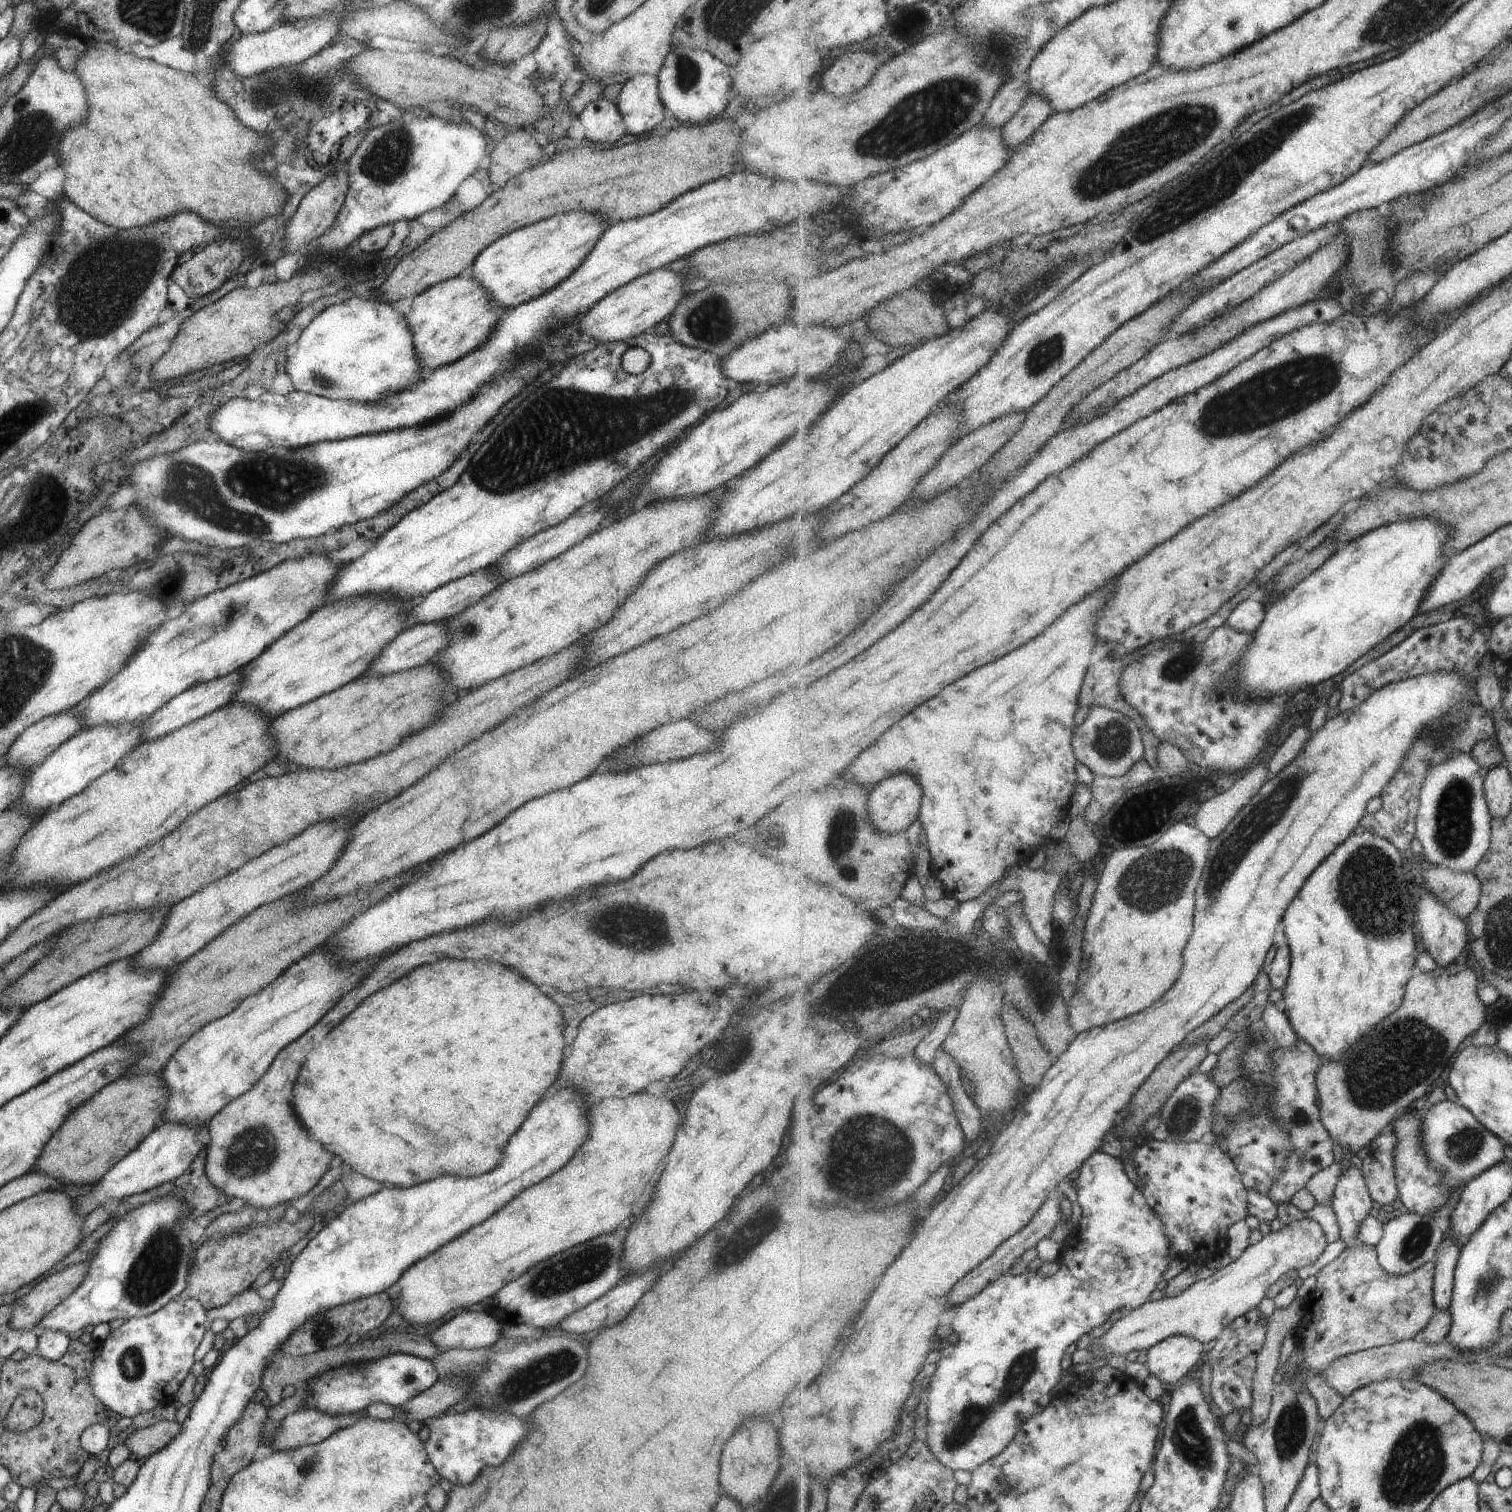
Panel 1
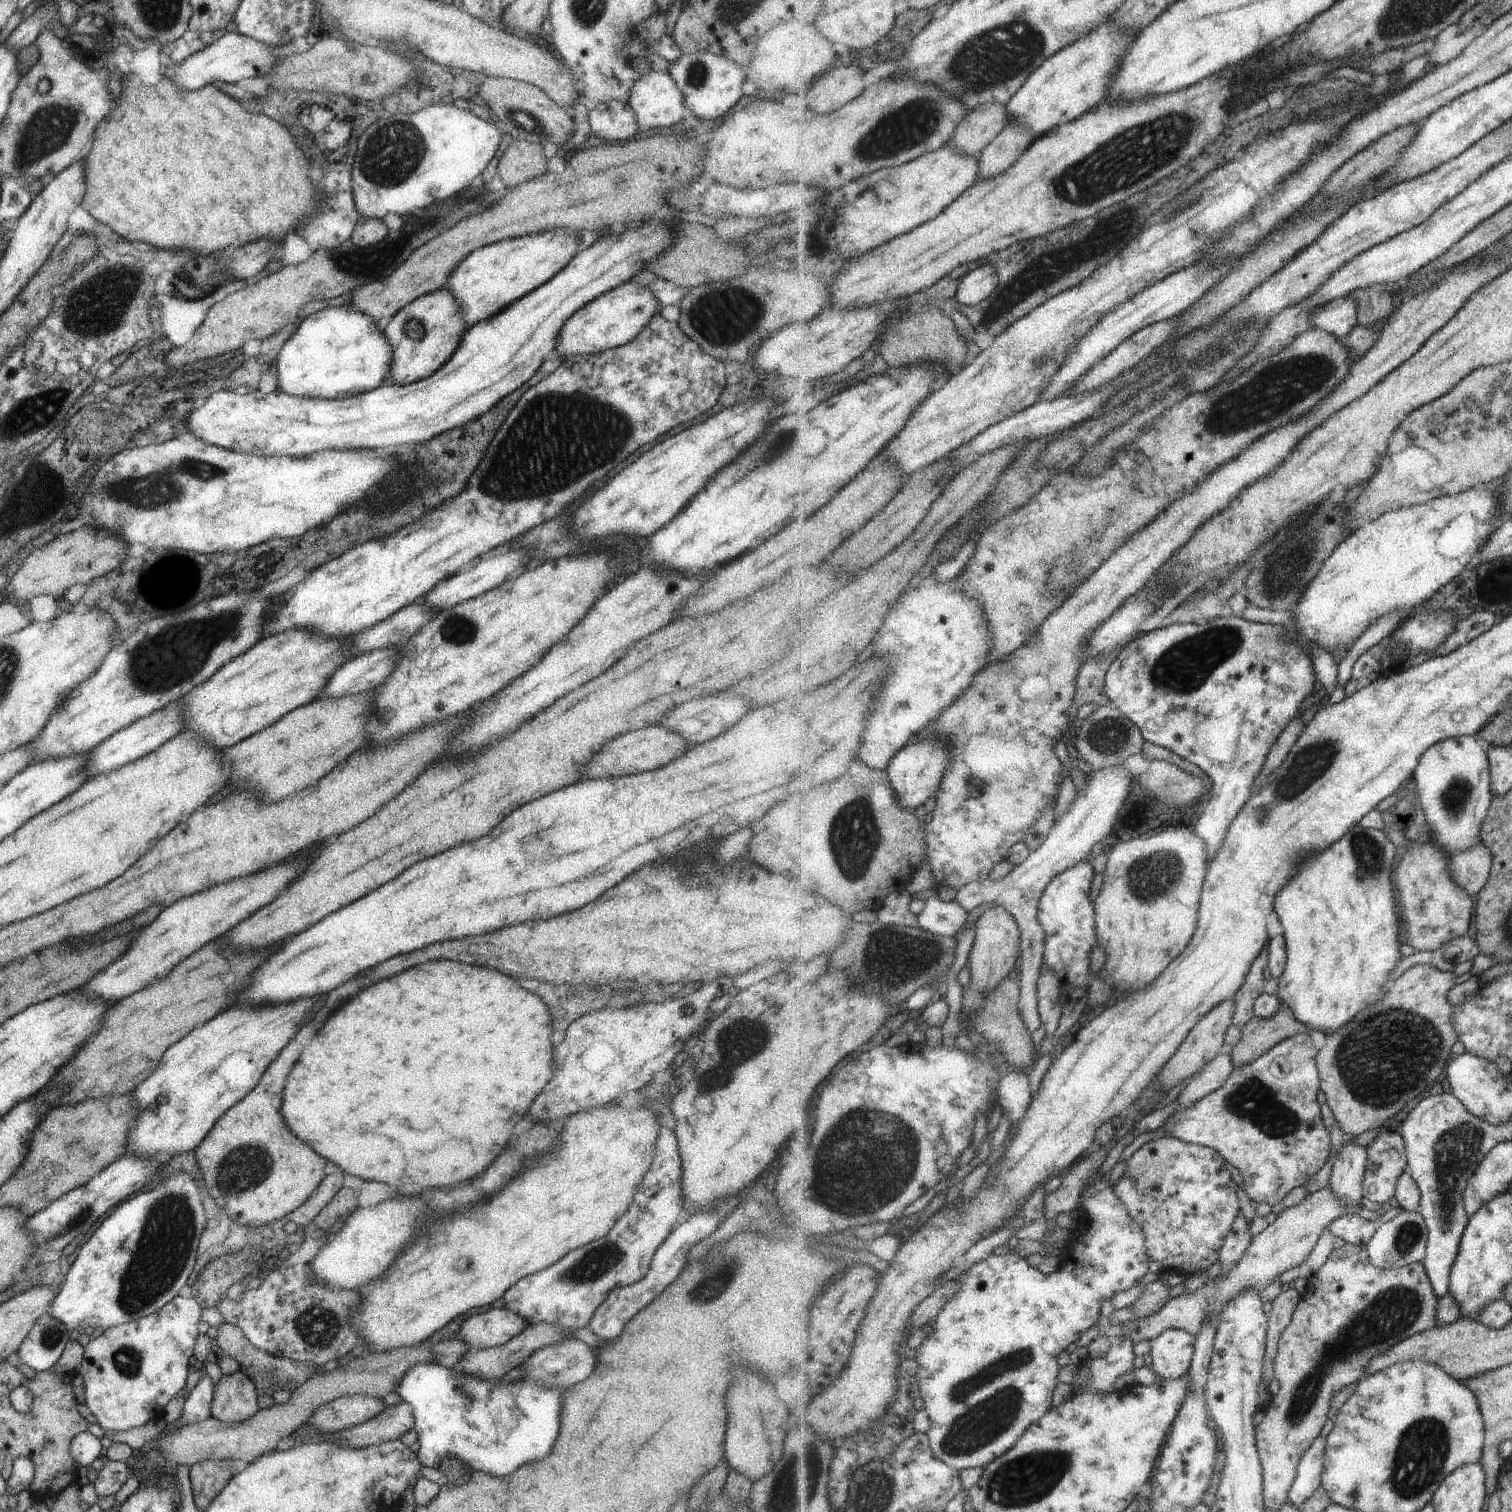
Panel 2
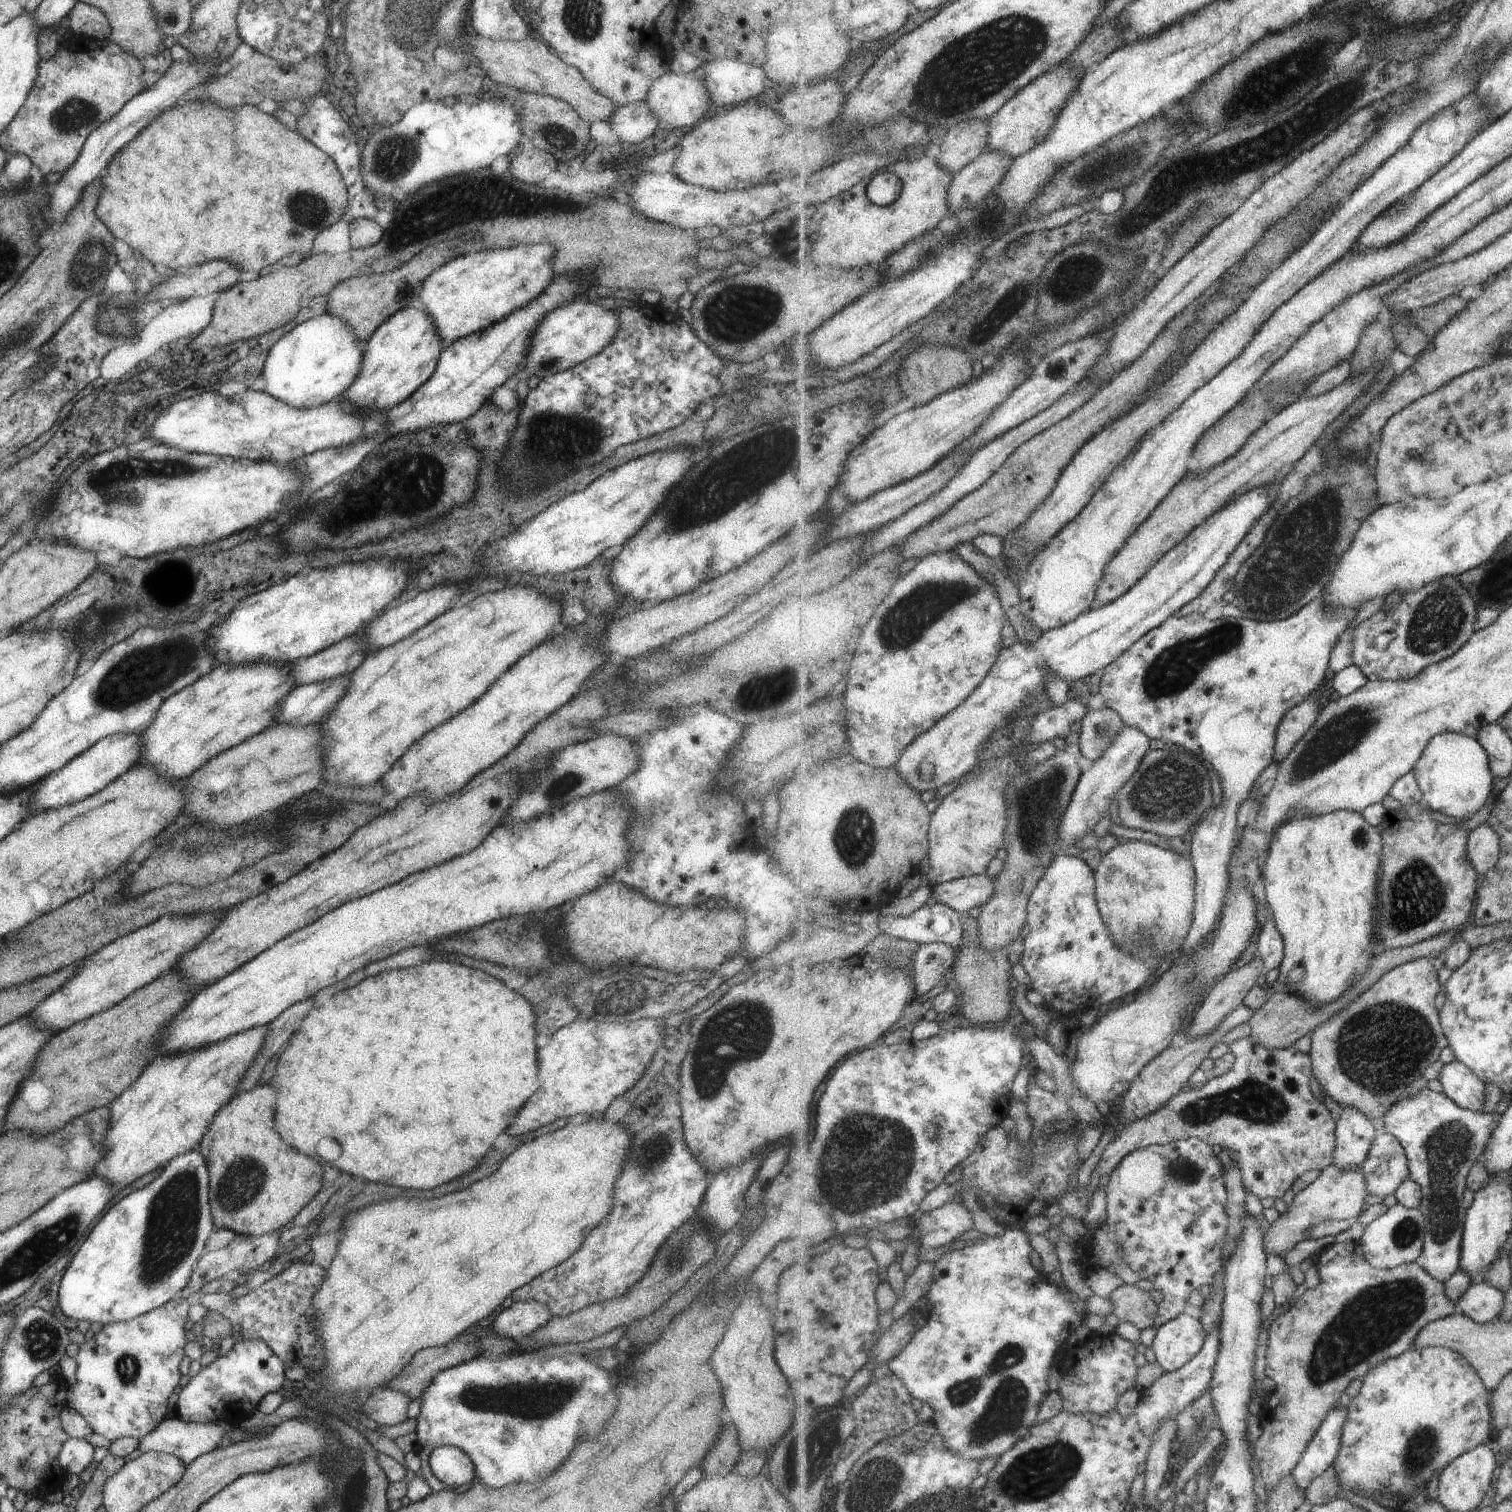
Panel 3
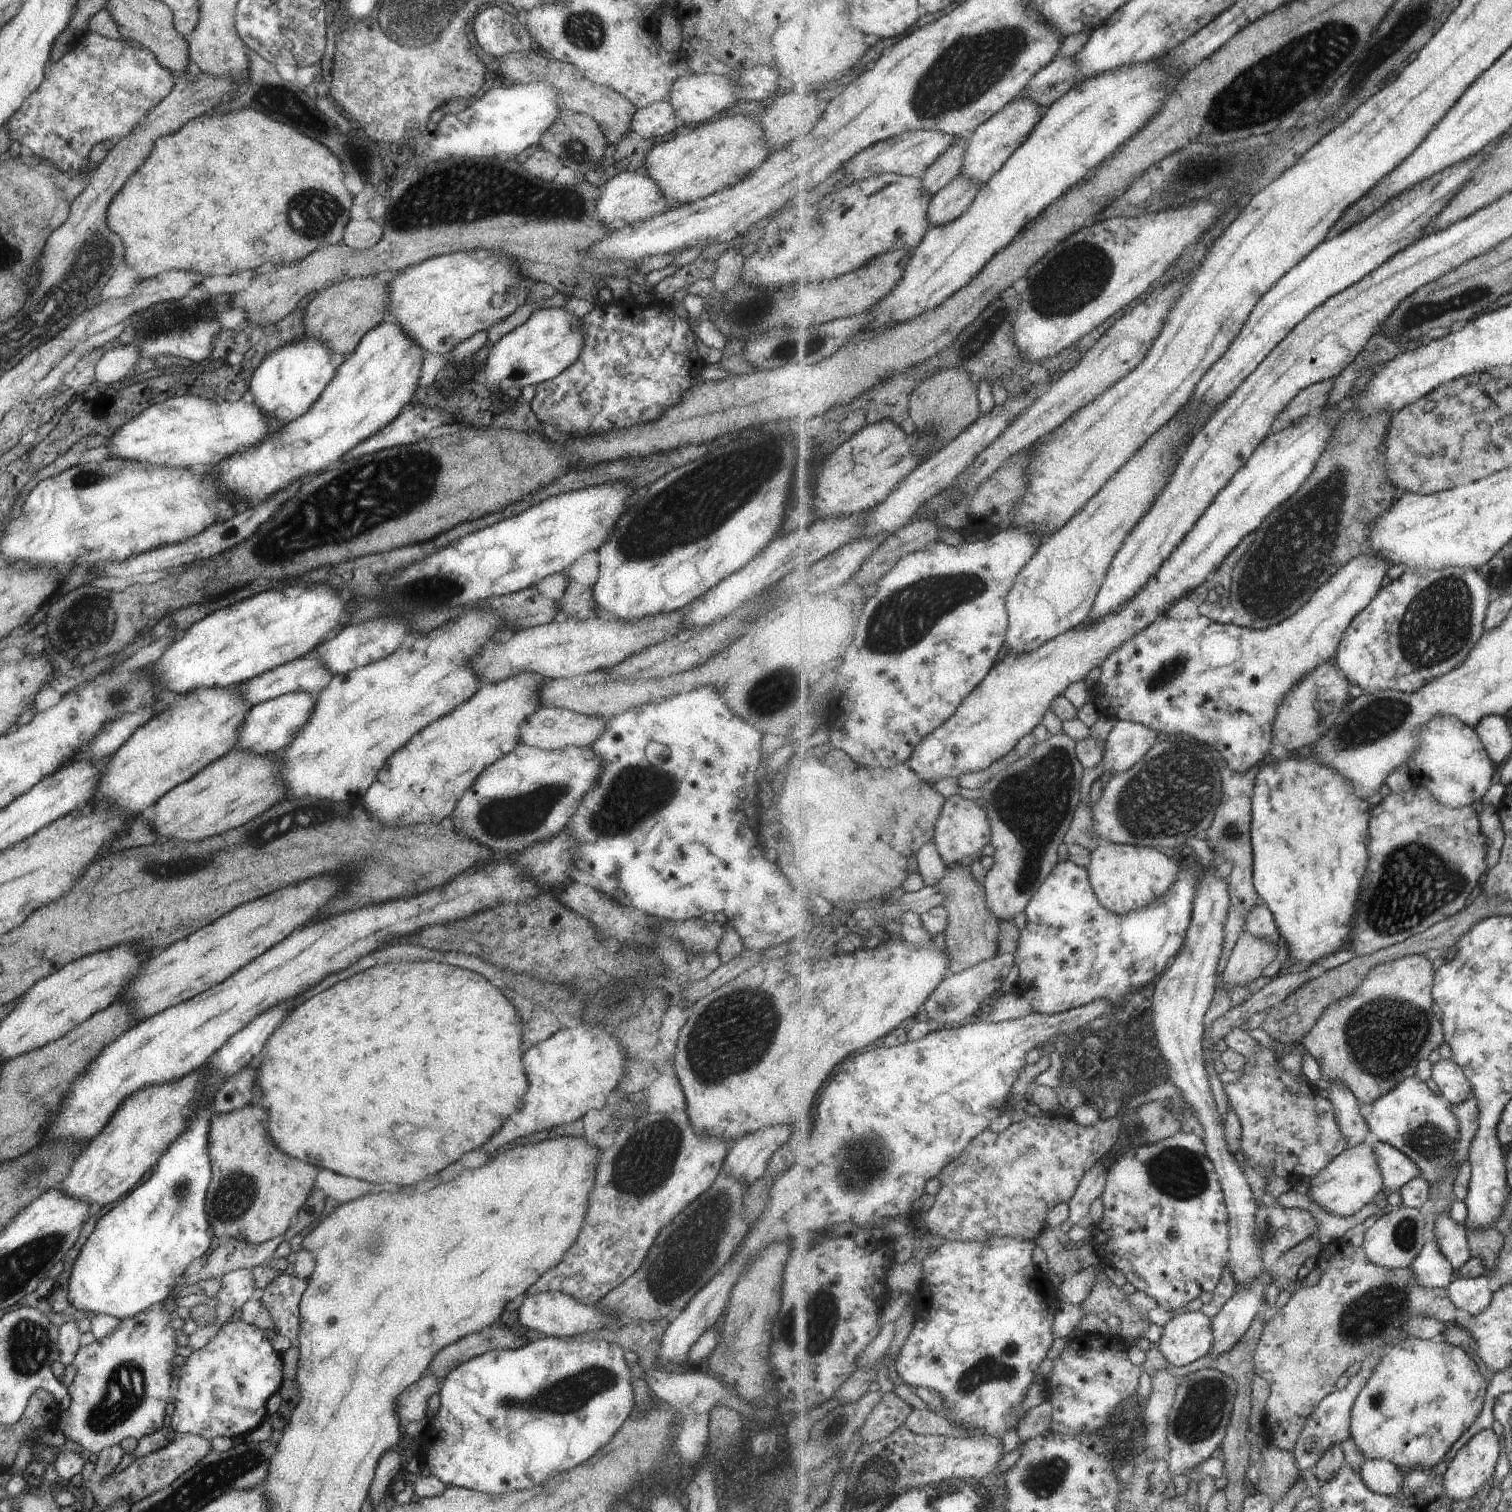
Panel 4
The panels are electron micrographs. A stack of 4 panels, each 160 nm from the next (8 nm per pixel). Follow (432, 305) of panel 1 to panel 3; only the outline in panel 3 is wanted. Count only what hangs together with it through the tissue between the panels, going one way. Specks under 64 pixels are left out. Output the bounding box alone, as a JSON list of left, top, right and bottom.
[339,303,443,415]

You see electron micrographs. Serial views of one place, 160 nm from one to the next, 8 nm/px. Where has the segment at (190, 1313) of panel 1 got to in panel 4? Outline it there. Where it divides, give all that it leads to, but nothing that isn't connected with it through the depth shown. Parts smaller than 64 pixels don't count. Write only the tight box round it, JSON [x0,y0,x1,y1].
[56,1305,178,1454]

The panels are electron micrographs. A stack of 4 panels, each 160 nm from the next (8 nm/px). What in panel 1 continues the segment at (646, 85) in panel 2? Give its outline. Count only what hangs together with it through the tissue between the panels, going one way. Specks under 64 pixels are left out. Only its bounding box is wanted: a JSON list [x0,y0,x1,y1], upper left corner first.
[615,75,667,134]

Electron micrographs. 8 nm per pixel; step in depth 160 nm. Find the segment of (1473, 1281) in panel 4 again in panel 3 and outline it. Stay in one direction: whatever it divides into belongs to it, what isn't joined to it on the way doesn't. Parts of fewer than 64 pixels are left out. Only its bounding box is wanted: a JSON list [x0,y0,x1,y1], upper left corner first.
[1459,1280,1505,1324]

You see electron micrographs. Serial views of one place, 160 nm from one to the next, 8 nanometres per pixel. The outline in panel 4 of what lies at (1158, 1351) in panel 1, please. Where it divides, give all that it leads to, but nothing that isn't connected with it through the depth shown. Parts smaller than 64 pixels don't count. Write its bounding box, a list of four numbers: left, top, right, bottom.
[1157,1311,1215,1367]

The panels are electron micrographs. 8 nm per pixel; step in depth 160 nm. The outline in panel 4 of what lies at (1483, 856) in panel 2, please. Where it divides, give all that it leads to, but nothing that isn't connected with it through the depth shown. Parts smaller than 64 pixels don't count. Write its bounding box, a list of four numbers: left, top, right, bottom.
[1480,806,1505,869]

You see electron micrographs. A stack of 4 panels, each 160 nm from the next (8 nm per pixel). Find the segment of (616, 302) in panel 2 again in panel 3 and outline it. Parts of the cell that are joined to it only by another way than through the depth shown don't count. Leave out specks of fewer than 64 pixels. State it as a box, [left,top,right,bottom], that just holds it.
[504,295,618,390]

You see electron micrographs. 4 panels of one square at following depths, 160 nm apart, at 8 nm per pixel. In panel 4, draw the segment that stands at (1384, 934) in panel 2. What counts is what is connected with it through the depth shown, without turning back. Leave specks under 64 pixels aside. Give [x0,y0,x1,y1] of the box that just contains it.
[1251,751,1372,967]

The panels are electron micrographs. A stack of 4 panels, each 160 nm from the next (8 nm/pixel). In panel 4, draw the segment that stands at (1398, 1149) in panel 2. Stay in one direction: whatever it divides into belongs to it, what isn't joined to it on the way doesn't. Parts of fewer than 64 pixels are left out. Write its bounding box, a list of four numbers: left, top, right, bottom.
[1374,1140,1423,1192]

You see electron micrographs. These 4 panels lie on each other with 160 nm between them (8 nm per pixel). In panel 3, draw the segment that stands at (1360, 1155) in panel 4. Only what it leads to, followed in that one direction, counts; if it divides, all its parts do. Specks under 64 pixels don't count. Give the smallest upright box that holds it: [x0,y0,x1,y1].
[1264,1164,1372,1258]

